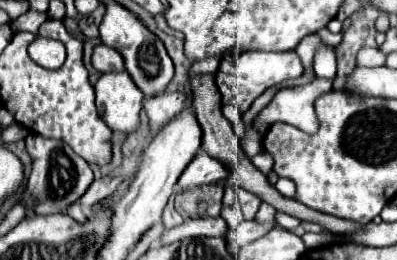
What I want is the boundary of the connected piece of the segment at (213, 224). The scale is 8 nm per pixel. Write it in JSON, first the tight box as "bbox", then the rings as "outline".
{"bbox":[162,217,228,243],"outline":[[[216,217],[216,219],[186,219],[182,225],[170,229],[162,237],[162,243],[180,241],[180,239],[186,239],[186,237],[226,237],[226,233],[228,233],[228,223],[222,217]]]}

